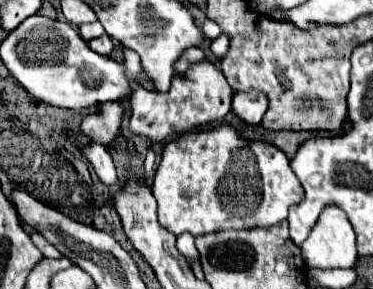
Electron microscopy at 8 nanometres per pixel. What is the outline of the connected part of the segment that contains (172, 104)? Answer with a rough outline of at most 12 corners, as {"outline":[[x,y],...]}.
{"outline":[[122,49],[128,131],[164,145],[222,121],[234,91],[210,59],[168,93],[142,89],[138,53]]}

